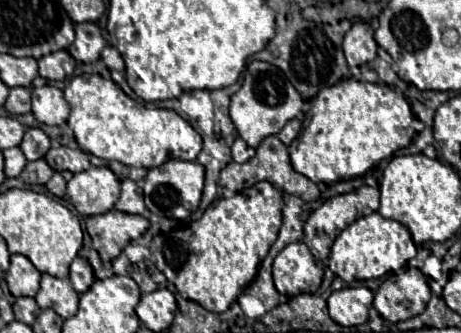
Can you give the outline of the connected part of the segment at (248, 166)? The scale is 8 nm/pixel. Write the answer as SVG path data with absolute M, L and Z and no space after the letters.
M269 135L267 139L261 141L261 145L257 147L257 153L251 161L245 161L245 163L235 163L231 161L223 171L221 171L221 185L227 187L229 191L237 193L237 191L243 191L259 181L269 181L273 187L285 191L285 193L291 193L291 195L297 195L301 197L303 201L315 201L319 197L319 189L313 181L309 181L305 175L293 171L291 163L289 163L289 153L287 153L287 147L275 137L275 135Z

